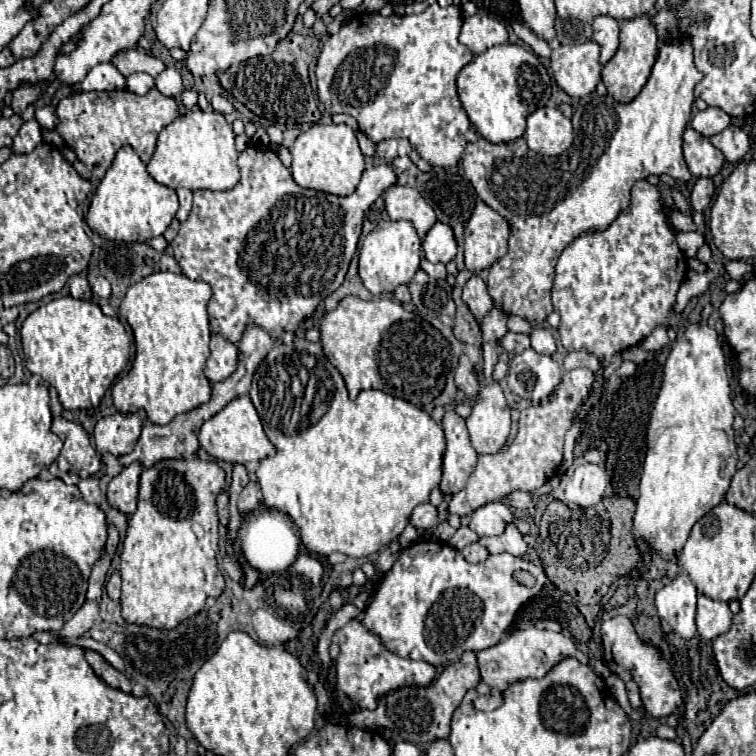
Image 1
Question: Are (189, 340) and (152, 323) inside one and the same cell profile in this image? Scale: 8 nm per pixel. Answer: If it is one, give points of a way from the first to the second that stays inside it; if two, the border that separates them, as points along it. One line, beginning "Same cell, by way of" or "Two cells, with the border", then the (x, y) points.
Same cell, by way of (191, 337)

